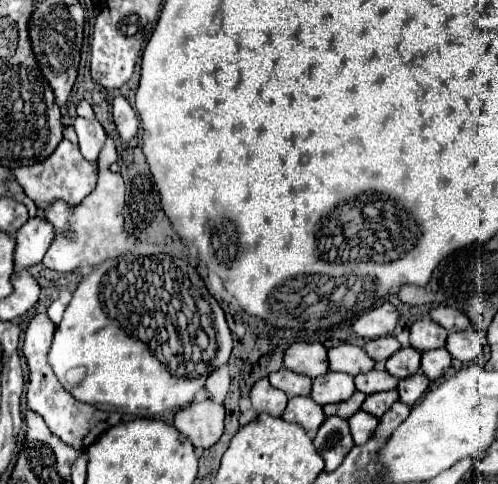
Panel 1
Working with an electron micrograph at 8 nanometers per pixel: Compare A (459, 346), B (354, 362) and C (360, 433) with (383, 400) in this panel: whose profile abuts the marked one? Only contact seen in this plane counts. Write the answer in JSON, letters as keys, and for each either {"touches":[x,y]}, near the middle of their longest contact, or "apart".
{"A":"apart","B":"apart","C":{"touches":[370,413]}}

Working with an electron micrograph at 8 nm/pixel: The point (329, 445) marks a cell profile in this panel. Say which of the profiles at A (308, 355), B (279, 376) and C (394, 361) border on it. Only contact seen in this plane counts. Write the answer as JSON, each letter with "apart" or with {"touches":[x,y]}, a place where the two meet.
{"A":"apart","B":"apart","C":"apart"}

